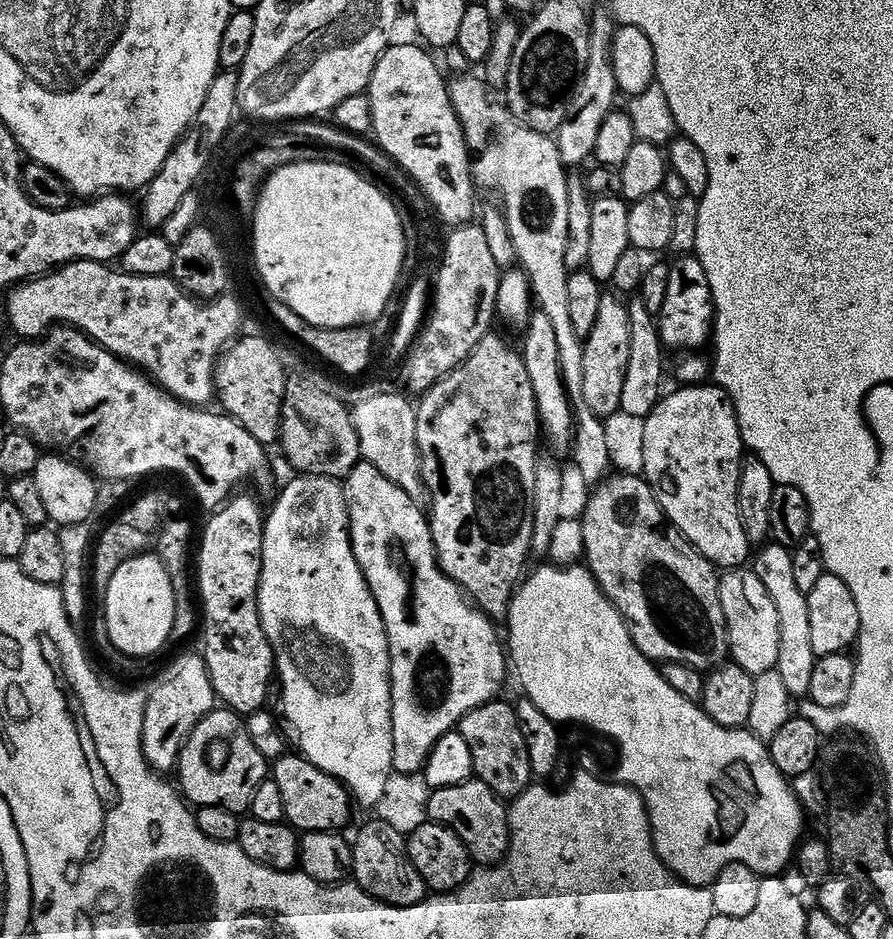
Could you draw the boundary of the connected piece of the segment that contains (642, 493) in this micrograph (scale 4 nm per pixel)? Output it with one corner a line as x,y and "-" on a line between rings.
616,470
605,476
593,488
596,489
593,490
592,497
584,504
584,516
579,517
584,538
583,559
586,561
588,571
600,584
600,591
612,601
613,606
624,617
634,646
638,646
640,653
653,662
689,664
691,668
697,670
711,670
725,663
729,659
728,631
726,630
726,618
722,614
722,602
720,601
720,577
714,565
668,521
664,511
660,509
660,504
656,501
655,492
652,491
651,485
644,479
643,475

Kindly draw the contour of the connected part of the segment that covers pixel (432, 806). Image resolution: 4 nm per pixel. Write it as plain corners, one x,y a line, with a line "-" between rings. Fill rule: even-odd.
473,778
454,786
431,789
428,794
427,819
433,824
454,830
454,834
458,834
458,838
466,846
469,857
477,865
491,866
503,860
508,851
510,833
505,801
481,780

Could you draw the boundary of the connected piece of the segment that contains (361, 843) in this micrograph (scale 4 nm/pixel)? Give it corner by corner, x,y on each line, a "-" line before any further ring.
371,818
361,826
350,840
352,846
351,879
367,896
381,900
384,904
393,904
401,908
417,904
425,899
426,889
414,862
410,862
408,841
405,833
399,832
388,822

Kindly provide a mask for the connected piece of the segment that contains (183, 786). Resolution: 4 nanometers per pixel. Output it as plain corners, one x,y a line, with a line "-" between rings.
217,706
208,712
186,738
176,760
174,776
180,779
179,791
189,805
222,806
237,814
243,813
254,794
254,786
270,772
269,761
250,742
248,725
241,713
227,706

